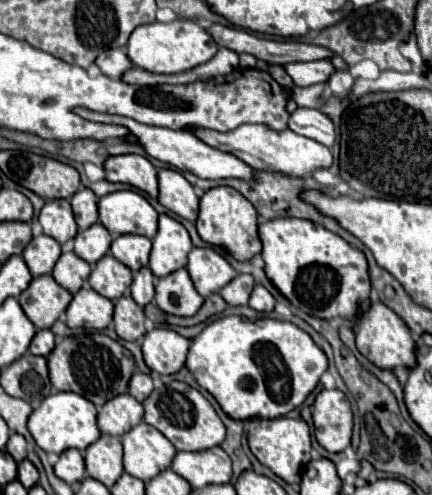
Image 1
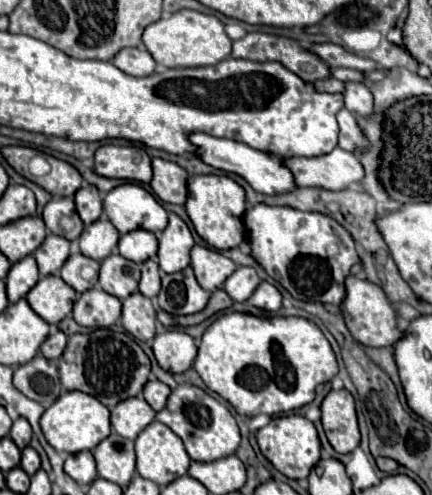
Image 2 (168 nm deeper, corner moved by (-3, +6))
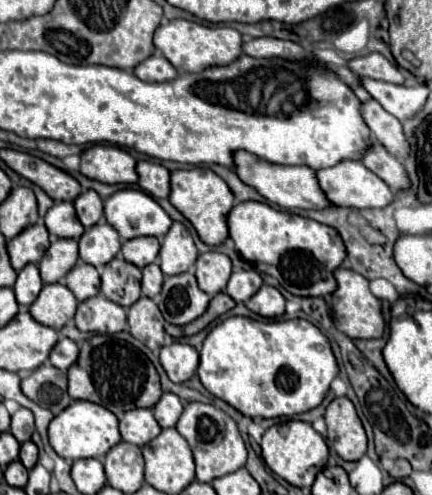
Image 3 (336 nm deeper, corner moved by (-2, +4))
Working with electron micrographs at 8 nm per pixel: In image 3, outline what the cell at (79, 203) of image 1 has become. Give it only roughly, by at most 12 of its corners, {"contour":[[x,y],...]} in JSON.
{"contour":[[95,190],[81,192],[75,204],[85,228],[103,216],[103,200]]}

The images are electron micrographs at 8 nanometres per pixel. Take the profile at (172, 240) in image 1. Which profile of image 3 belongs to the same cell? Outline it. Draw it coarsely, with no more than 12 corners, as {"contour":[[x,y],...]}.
{"contour":[[173,222],[161,242],[161,270],[183,274],[199,252],[189,230]]}

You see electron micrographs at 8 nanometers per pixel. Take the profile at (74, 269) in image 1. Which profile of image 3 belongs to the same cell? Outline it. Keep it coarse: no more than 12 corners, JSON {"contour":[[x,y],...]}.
{"contour":[[79,262],[65,286],[83,302],[99,294],[99,272]]}

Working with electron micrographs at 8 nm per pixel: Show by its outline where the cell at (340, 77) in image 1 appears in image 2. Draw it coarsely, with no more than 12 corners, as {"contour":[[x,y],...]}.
{"contour":[[346,82],[342,92],[350,112],[368,116],[372,94],[362,82]]}

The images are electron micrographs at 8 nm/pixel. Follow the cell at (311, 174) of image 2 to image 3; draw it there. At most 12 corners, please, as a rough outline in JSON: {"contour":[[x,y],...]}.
{"contour":[[361,162],[317,170],[335,206],[385,208],[393,190]]}

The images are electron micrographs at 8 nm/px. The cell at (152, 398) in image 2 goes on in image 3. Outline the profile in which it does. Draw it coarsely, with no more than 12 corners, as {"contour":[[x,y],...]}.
{"contour":[[165,392],[153,406],[161,428],[175,426],[183,402]]}

